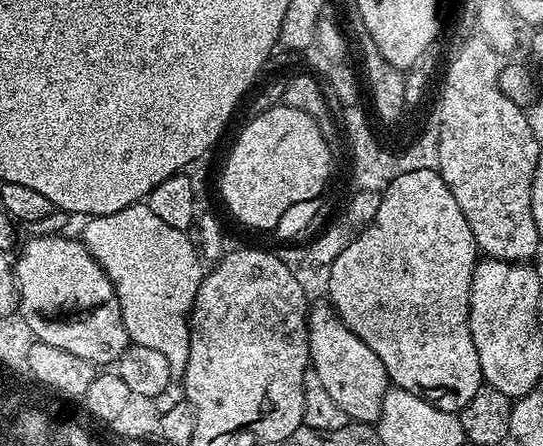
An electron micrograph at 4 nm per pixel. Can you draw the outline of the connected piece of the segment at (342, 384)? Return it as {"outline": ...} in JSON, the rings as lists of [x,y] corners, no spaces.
{"outline":[[[320,301],[308,312],[308,357],[310,368],[318,373],[323,388],[334,397],[334,402],[339,408],[344,409],[349,420],[358,423],[379,424],[382,413],[382,401],[386,397],[390,380],[382,361],[378,361],[378,353],[366,345],[356,336],[345,323],[340,320],[338,313],[327,302]]]}

